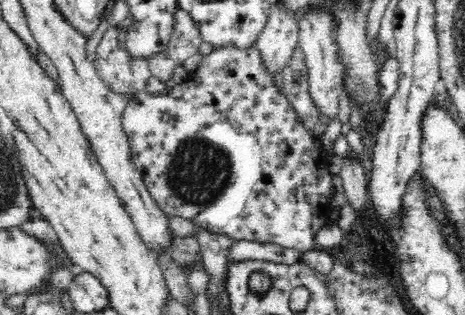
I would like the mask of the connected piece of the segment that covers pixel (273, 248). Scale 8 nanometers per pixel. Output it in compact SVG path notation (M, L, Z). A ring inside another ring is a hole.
M233 240L226 251L226 267L241 261L257 260L291 265L301 259L302 252L293 248L281 247L274 243L261 243L249 240Z

